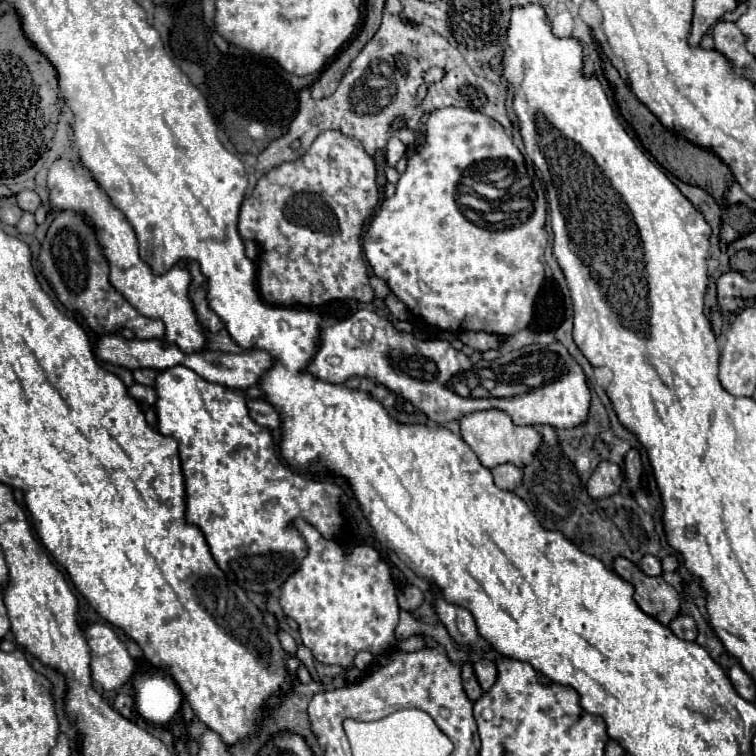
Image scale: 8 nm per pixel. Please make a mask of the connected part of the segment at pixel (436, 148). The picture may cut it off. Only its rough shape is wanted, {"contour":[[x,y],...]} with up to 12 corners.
{"contour":[[429,115],[364,257],[445,331],[529,325],[545,193],[485,227],[455,195],[479,159],[523,155],[497,121]]}

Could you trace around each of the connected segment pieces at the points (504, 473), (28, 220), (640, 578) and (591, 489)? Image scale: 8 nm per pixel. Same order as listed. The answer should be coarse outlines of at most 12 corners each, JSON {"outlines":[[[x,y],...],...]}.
{"outlines":[[[511,463],[491,469],[495,485],[515,491],[523,471]],[[23,213],[17,223],[19,233],[33,233],[37,227],[31,213]],[[623,557],[613,571],[635,587],[635,601],[663,625],[681,595],[661,575],[649,577]],[[601,461],[587,483],[591,499],[617,493],[621,465]]]}

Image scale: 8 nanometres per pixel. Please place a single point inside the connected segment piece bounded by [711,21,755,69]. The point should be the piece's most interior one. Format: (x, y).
(730, 41)

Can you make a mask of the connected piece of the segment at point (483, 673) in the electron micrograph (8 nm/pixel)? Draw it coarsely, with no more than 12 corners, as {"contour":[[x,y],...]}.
{"contour":[[489,659],[473,663],[475,677],[483,691],[489,691],[495,683],[495,663]]}

